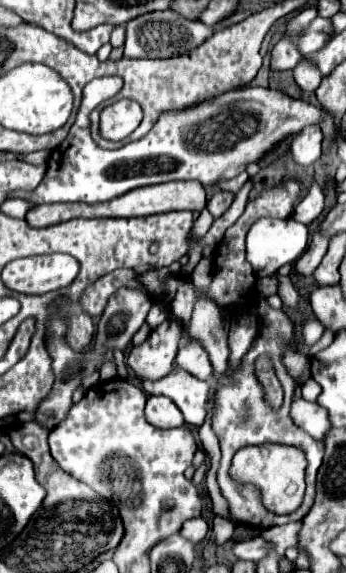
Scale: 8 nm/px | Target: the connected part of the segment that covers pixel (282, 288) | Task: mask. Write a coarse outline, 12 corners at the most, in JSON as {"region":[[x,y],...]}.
{"region":[[277,277],[283,305],[299,309],[299,293],[289,277]]}

